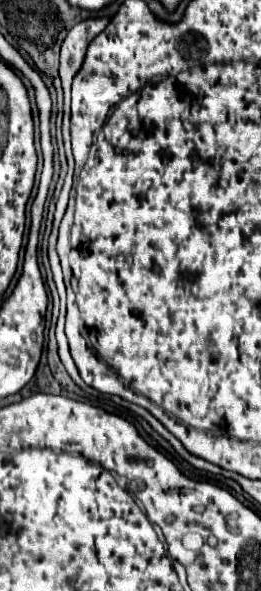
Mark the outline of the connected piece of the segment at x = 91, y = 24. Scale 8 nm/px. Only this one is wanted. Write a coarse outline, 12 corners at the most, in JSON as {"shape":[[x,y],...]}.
{"shape":[[107,16],[75,24],[61,46],[59,76],[69,116],[71,80],[89,42],[109,24]]}

